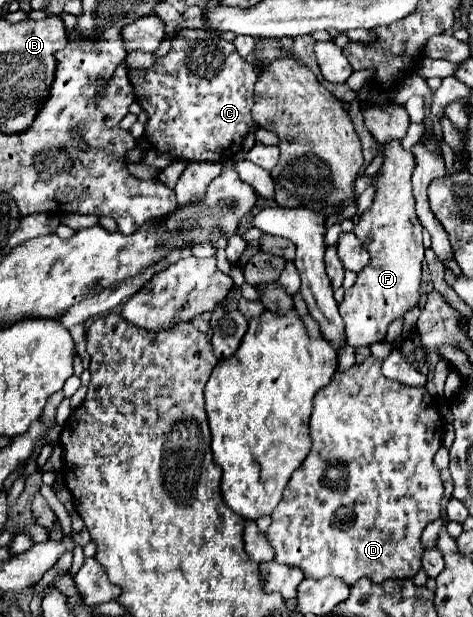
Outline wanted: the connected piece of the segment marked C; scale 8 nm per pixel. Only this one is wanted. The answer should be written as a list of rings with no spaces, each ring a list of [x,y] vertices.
[[[177,33],[171,39],[171,49],[165,57],[157,59],[149,69],[129,69],[129,81],[133,85],[137,103],[149,115],[145,123],[143,139],[151,143],[153,149],[165,153],[173,151],[177,159],[183,161],[227,161],[229,155],[243,151],[243,141],[247,133],[255,129],[255,119],[251,115],[251,107],[255,105],[255,65],[245,61],[233,43],[223,37],[205,37],[205,39],[189,39]]]

